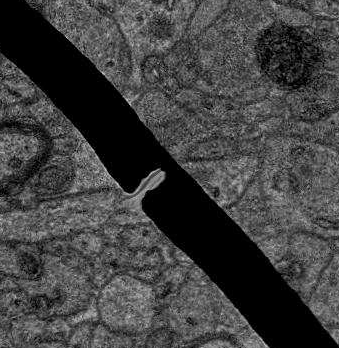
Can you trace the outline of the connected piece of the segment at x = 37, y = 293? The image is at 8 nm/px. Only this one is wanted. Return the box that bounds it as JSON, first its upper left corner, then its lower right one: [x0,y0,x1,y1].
[16,252,95,320]

